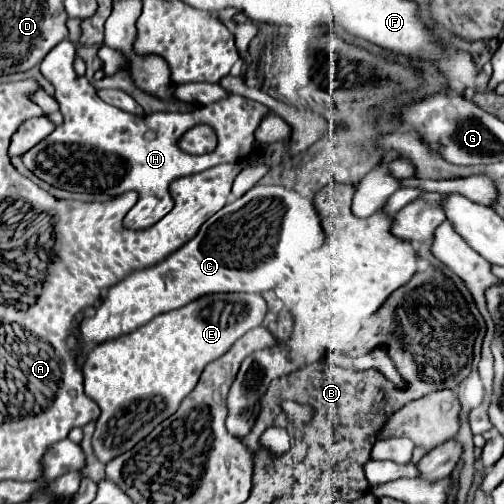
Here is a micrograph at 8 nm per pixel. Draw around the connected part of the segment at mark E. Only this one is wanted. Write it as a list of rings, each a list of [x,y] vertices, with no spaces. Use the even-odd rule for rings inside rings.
[[[211,293],[211,295],[203,295],[197,301],[191,301],[179,309],[153,317],[149,323],[145,323],[143,327],[139,327],[137,331],[133,331],[129,335],[123,335],[113,341],[105,341],[105,343],[97,345],[83,363],[85,393],[101,409],[101,417],[97,419],[97,427],[95,427],[95,433],[91,439],[95,457],[101,463],[109,463],[111,459],[133,449],[161,421],[171,417],[177,411],[179,403],[195,389],[205,365],[211,363],[213,359],[221,357],[241,335],[259,327],[265,313],[267,313],[267,305],[261,295]]]

